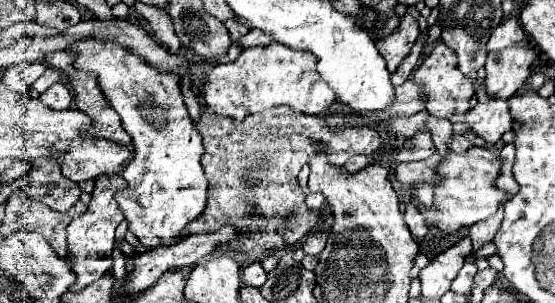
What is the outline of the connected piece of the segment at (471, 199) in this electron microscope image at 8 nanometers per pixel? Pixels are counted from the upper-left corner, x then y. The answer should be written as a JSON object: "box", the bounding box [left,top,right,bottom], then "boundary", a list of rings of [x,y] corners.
{"box":[418,148,506,234],"boundary":[[[472,148],[468,154],[450,154],[446,158],[442,158],[440,166],[436,168],[436,172],[440,176],[444,176],[444,180],[440,184],[436,184],[434,210],[428,212],[422,206],[418,206],[418,208],[422,210],[422,214],[426,214],[426,220],[430,224],[434,224],[436,228],[440,228],[442,232],[452,234],[452,232],[458,232],[460,228],[470,228],[472,224],[476,224],[476,222],[480,222],[480,220],[496,214],[498,208],[500,208],[500,204],[504,202],[506,192],[496,186],[496,178],[500,176],[500,168],[502,168],[502,158],[500,158],[500,154],[498,154],[496,148]]]}

